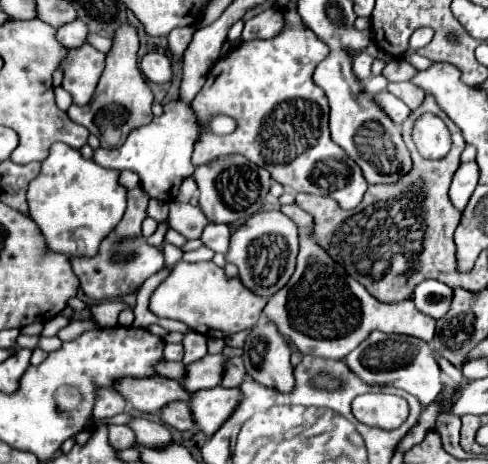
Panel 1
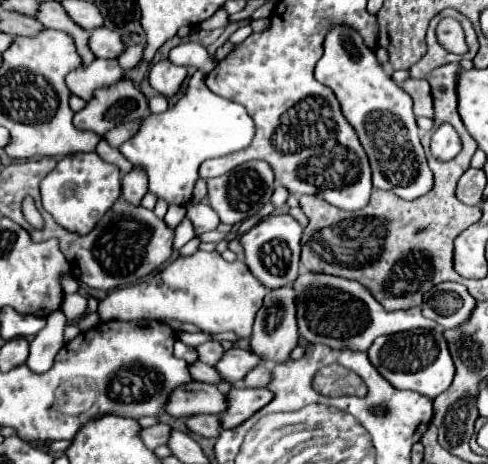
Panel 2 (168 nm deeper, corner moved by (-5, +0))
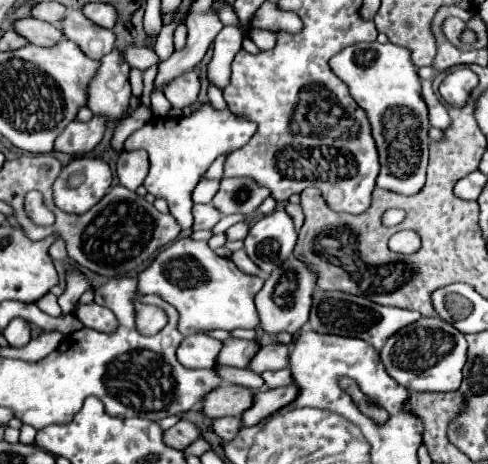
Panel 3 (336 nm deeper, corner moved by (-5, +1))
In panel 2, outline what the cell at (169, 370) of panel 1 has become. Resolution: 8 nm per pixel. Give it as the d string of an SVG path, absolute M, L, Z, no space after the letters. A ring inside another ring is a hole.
M194 362L194 364L190 366L190 374L192 374L192 378L198 380L198 382L208 382L208 384L216 384L216 386L220 386L220 382L224 380L224 378L218 374L218 370L214 370L212 366L208 366L208 364L204 364L204 362Z

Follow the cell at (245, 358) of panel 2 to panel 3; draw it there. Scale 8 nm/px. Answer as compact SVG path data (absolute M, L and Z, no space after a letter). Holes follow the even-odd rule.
M270 343L260 347L260 351L250 359L250 369L254 373L276 371L288 365L288 347L282 343Z

